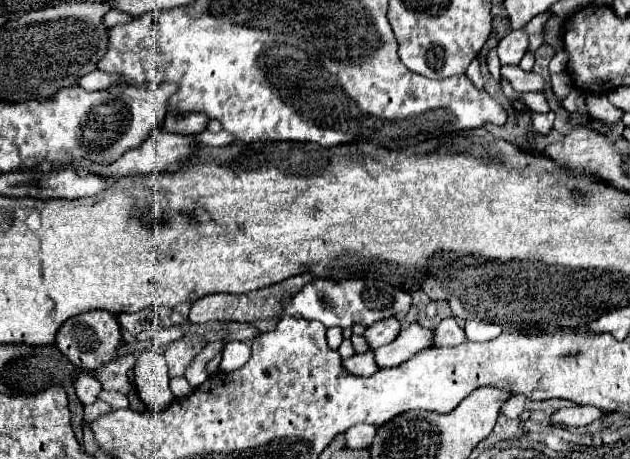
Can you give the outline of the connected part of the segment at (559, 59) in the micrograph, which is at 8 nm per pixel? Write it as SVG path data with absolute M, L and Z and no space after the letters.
M560 49L558 50L550 64L549 64L549 72L550 73L559 73L561 71L564 71L567 67L567 62L568 62L568 54L566 53L566 51L564 49Z

